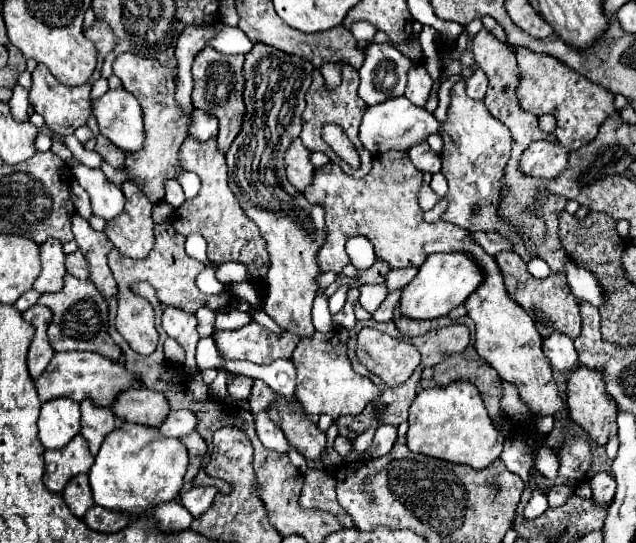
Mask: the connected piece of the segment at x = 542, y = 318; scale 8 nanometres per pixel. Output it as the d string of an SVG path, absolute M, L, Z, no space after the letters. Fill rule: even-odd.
M500 252L496 256L496 262L498 262L500 272L504 276L504 284L506 284L508 296L530 314L530 318L534 320L534 324L536 324L536 328L538 328L538 332L542 336L550 334L550 330L562 330L562 334L566 334L570 338L578 338L578 334L580 334L578 302L572 296L568 280L566 280L564 274L550 274L544 280L534 278L528 272L526 262L516 252Z

